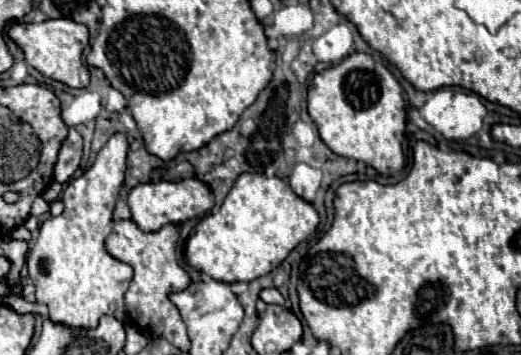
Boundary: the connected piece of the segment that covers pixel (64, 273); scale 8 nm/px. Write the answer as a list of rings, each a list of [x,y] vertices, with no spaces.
[[[115,133],[103,149],[97,153],[95,163],[91,169],[87,169],[79,179],[73,179],[67,189],[63,191],[61,201],[65,203],[65,211],[59,217],[49,217],[43,221],[39,229],[39,237],[35,245],[31,247],[27,255],[27,269],[29,279],[35,285],[35,299],[37,303],[45,303],[49,307],[49,319],[53,323],[61,323],[67,327],[81,327],[81,329],[93,329],[97,327],[101,315],[111,315],[119,321],[125,321],[127,309],[123,303],[125,289],[131,283],[133,269],[129,265],[117,261],[105,251],[105,239],[113,229],[113,209],[115,201],[119,197],[123,179],[125,179],[125,159],[127,159],[127,141],[123,133]]]

